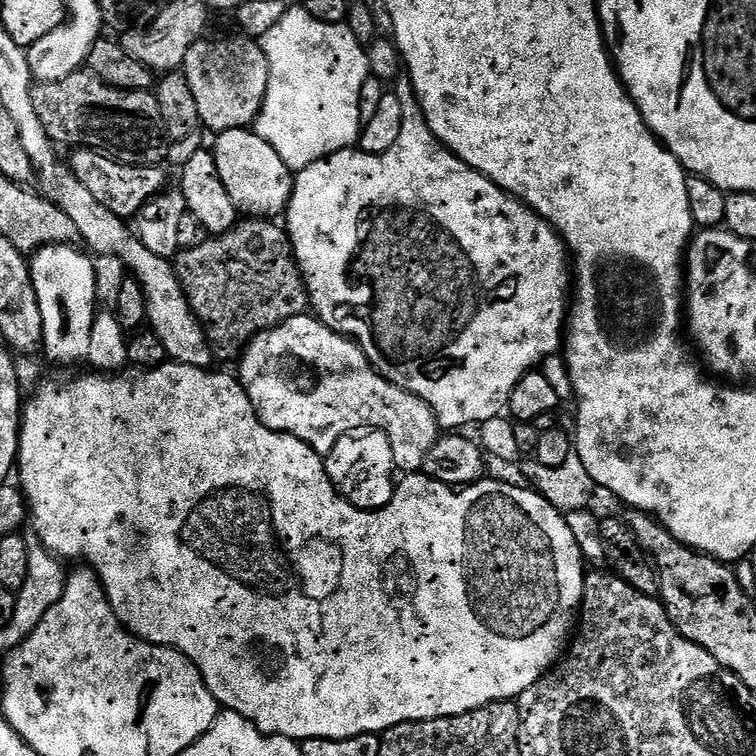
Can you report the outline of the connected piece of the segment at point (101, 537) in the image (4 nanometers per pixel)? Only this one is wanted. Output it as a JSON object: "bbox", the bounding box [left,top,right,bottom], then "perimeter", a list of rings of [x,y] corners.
{"bbox":[18,362,586,742],"perimeter":[[[165,362],[165,363],[163,363],[163,364],[161,364],[161,365],[160,365],[160,367],[158,367],[158,368],[149,368],[149,369],[147,369],[147,370],[124,370],[124,371],[121,371],[121,372],[120,372],[120,373],[119,373],[119,374],[89,374],[89,375],[90,375],[90,376],[76,376],[76,377],[74,377],[74,378],[73,378],[73,380],[68,380],[68,381],[66,381],[66,382],[65,382],[65,384],[63,384],[63,382],[62,382],[62,381],[60,381],[60,380],[49,380],[49,378],[48,378],[48,379],[45,379],[45,380],[44,380],[44,381],[43,381],[43,383],[41,383],[41,385],[40,385],[40,387],[39,387],[39,388],[38,388],[38,389],[37,389],[37,391],[36,391],[36,392],[35,392],[35,395],[33,395],[33,396],[32,396],[32,397],[31,397],[31,399],[29,399],[29,400],[28,400],[28,401],[27,401],[27,403],[25,403],[25,404],[24,404],[24,405],[23,405],[23,408],[22,408],[22,415],[21,415],[21,418],[20,418],[20,455],[19,455],[19,457],[18,457],[18,476],[19,476],[19,472],[20,472],[20,482],[19,482],[19,481],[18,481],[18,488],[19,488],[19,490],[21,490],[21,491],[22,491],[22,492],[23,492],[23,496],[24,496],[24,498],[25,498],[25,501],[26,501],[26,503],[27,503],[27,511],[28,511],[28,512],[29,512],[29,513],[30,513],[30,526],[31,526],[31,524],[32,524],[32,528],[31,528],[31,531],[32,531],[32,532],[33,532],[33,533],[34,533],[34,535],[35,535],[35,536],[37,536],[37,538],[38,538],[38,539],[40,539],[40,543],[42,543],[42,544],[44,544],[44,545],[45,545],[45,546],[46,546],[46,550],[47,550],[47,551],[48,551],[48,552],[50,552],[50,553],[52,553],[52,555],[53,555],[53,556],[55,556],[55,557],[57,557],[57,558],[59,558],[59,559],[60,559],[60,560],[61,560],[61,561],[64,561],[64,562],[69,562],[69,561],[68,561],[68,560],[76,560],[76,561],[72,561],[72,562],[83,562],[83,563],[84,563],[84,564],[85,564],[85,565],[87,565],[87,567],[89,567],[89,568],[95,568],[95,569],[96,569],[96,573],[97,573],[97,574],[98,574],[98,575],[99,575],[99,576],[100,576],[100,581],[101,581],[101,582],[102,582],[102,586],[103,586],[103,587],[104,587],[104,589],[105,589],[105,590],[106,590],[106,594],[107,594],[107,595],[108,595],[108,601],[109,601],[109,602],[110,602],[110,606],[111,606],[111,607],[112,607],[112,609],[113,609],[113,610],[114,610],[114,614],[115,614],[115,615],[116,615],[116,617],[118,617],[118,619],[119,619],[119,620],[120,620],[120,622],[121,622],[121,624],[123,624],[123,625],[124,625],[124,627],[125,627],[125,628],[127,628],[127,629],[128,629],[128,631],[129,631],[129,632],[131,632],[131,633],[132,633],[132,635],[133,635],[133,636],[138,636],[138,637],[140,637],[140,639],[141,639],[141,640],[148,640],[148,641],[149,641],[149,642],[151,642],[151,643],[152,643],[152,644],[160,644],[160,645],[161,645],[161,646],[162,646],[162,647],[164,647],[164,648],[172,648],[172,649],[174,649],[174,650],[175,650],[175,651],[176,651],[176,652],[180,652],[180,653],[182,653],[182,655],[184,655],[184,656],[185,656],[185,658],[186,658],[186,659],[187,659],[187,660],[188,660],[188,661],[190,661],[190,662],[191,662],[191,663],[192,663],[192,665],[193,665],[193,666],[195,666],[195,668],[196,668],[196,669],[198,669],[198,670],[199,670],[199,671],[200,671],[200,673],[201,673],[201,674],[202,674],[202,678],[203,678],[203,679],[204,679],[204,681],[205,681],[205,682],[206,682],[206,686],[207,686],[207,687],[208,687],[208,689],[209,689],[209,690],[210,690],[210,694],[214,694],[214,698],[215,698],[215,699],[216,699],[216,701],[218,701],[218,703],[219,703],[219,704],[220,704],[220,706],[221,706],[221,709],[224,709],[224,710],[227,710],[227,711],[229,711],[229,712],[237,712],[237,713],[238,713],[238,714],[242,714],[242,718],[246,718],[246,719],[247,719],[247,720],[249,720],[249,721],[250,721],[250,722],[251,722],[251,723],[252,723],[252,724],[253,724],[253,726],[254,726],[254,727],[255,727],[255,728],[257,728],[257,729],[258,729],[258,730],[259,730],[259,732],[263,732],[263,733],[264,733],[264,735],[265,735],[265,736],[284,736],[284,737],[285,737],[285,738],[287,738],[287,739],[288,739],[288,740],[295,740],[295,741],[297,741],[297,742],[303,742],[303,741],[306,741],[306,740],[309,740],[309,739],[310,739],[310,738],[326,738],[326,739],[327,739],[327,740],[341,740],[341,739],[342,739],[342,738],[354,738],[354,737],[355,737],[355,736],[361,736],[361,735],[362,735],[362,734],[366,734],[366,733],[367,733],[367,732],[375,732],[375,733],[377,733],[377,734],[383,734],[383,732],[384,732],[384,731],[385,731],[385,730],[386,730],[386,729],[388,729],[388,728],[393,728],[393,727],[394,727],[394,726],[398,726],[398,725],[399,725],[399,724],[401,724],[401,723],[402,723],[402,722],[410,722],[410,721],[411,721],[411,720],[433,720],[433,719],[434,719],[434,718],[446,718],[446,717],[447,717],[447,716],[457,716],[457,715],[458,715],[458,714],[466,714],[466,713],[467,713],[467,712],[473,712],[473,711],[474,711],[474,710],[478,710],[478,709],[479,709],[479,708],[481,708],[481,707],[482,707],[482,706],[486,706],[486,705],[487,705],[487,704],[495,704],[495,703],[496,703],[496,701],[497,701],[497,700],[511,700],[511,701],[515,701],[515,700],[516,700],[516,699],[517,699],[517,698],[518,698],[518,697],[520,697],[520,695],[522,695],[522,694],[523,694],[523,693],[524,693],[524,692],[525,692],[525,691],[526,691],[526,690],[530,690],[530,686],[534,686],[534,685],[535,685],[535,684],[536,684],[536,683],[537,683],[537,682],[538,682],[538,681],[540,681],[540,680],[541,680],[541,679],[542,679],[542,677],[544,677],[544,675],[546,675],[546,673],[548,673],[548,671],[549,671],[549,670],[550,670],[550,669],[551,669],[551,668],[552,668],[552,667],[553,667],[553,665],[555,665],[555,664],[556,664],[556,663],[557,663],[557,661],[559,661],[559,660],[560,660],[560,659],[561,659],[561,657],[563,657],[563,656],[564,656],[564,655],[565,655],[565,652],[566,652],[566,645],[567,645],[567,644],[568,644],[568,643],[569,643],[569,640],[570,640],[570,633],[571,633],[571,632],[572,632],[572,631],[573,631],[573,628],[574,628],[574,613],[575,613],[575,612],[576,612],[576,611],[577,611],[577,609],[579,609],[579,606],[580,606],[580,599],[581,599],[581,598],[582,598],[582,594],[583,594],[583,593],[584,593],[584,577],[585,577],[585,575],[586,575],[586,561],[585,561],[585,559],[584,559],[584,557],[583,557],[583,556],[581,556],[581,555],[580,555],[580,551],[579,551],[579,550],[578,550],[578,542],[574,542],[574,534],[570,534],[570,526],[569,526],[569,525],[568,525],[568,522],[567,522],[567,519],[566,519],[566,516],[565,516],[565,513],[563,513],[563,512],[561,512],[561,511],[560,511],[560,509],[558,509],[558,508],[556,508],[556,507],[554,507],[554,505],[552,505],[552,504],[551,504],[551,503],[550,503],[550,502],[549,502],[549,500],[547,500],[547,499],[546,499],[546,498],[545,498],[545,496],[542,496],[542,495],[540,495],[540,493],[539,493],[539,492],[537,492],[537,491],[535,491],[535,490],[533,490],[533,489],[532,489],[532,488],[531,488],[531,487],[528,487],[528,488],[529,488],[529,489],[528,489],[528,488],[519,488],[519,486],[518,486],[518,485],[516,485],[516,484],[503,484],[503,482],[502,482],[502,481],[500,481],[500,480],[491,480],[491,478],[485,478],[485,479],[482,479],[482,480],[477,480],[477,481],[476,481],[476,483],[475,483],[475,484],[469,484],[469,485],[467,485],[467,486],[460,486],[460,487],[456,487],[456,486],[453,486],[453,485],[451,485],[451,484],[443,484],[443,483],[442,483],[442,482],[441,482],[441,481],[440,481],[440,480],[434,480],[434,479],[432,479],[432,477],[431,477],[431,476],[425,476],[425,475],[423,475],[423,474],[408,474],[408,475],[405,475],[405,476],[404,476],[404,477],[403,477],[403,479],[404,479],[404,481],[402,481],[402,482],[401,482],[401,480],[400,480],[400,481],[399,481],[399,483],[397,483],[397,484],[396,484],[396,485],[395,485],[395,492],[394,492],[394,494],[393,494],[393,498],[392,498],[392,500],[391,500],[391,502],[389,502],[389,504],[388,504],[388,505],[387,505],[387,506],[385,506],[385,508],[382,508],[382,509],[374,509],[374,510],[372,510],[372,511],[360,511],[360,510],[359,510],[359,509],[357,509],[357,508],[356,508],[356,507],[355,507],[355,506],[354,506],[354,505],[352,505],[352,504],[351,504],[351,502],[350,502],[350,501],[348,501],[348,500],[345,500],[345,499],[344,499],[344,497],[343,497],[343,496],[341,496],[341,495],[340,495],[340,494],[339,494],[339,492],[338,492],[338,491],[337,491],[337,489],[336,489],[336,487],[335,487],[335,485],[333,485],[333,484],[332,484],[332,482],[331,482],[331,480],[330,480],[330,478],[329,478],[329,477],[328,477],[328,476],[327,476],[327,466],[326,466],[326,464],[325,464],[325,457],[324,457],[324,456],[323,456],[323,455],[321,455],[321,453],[318,453],[318,452],[315,452],[315,450],[314,450],[314,449],[313,449],[313,448],[311,448],[311,446],[309,446],[309,444],[307,444],[307,443],[306,443],[306,442],[302,442],[302,441],[301,441],[301,440],[299,440],[299,439],[298,439],[298,438],[294,438],[294,437],[293,437],[293,436],[292,436],[292,435],[291,435],[291,434],[289,434],[289,433],[288,433],[288,432],[275,432],[275,431],[274,431],[274,430],[270,430],[270,429],[269,429],[269,428],[267,428],[267,426],[266,426],[266,425],[265,425],[265,424],[264,424],[264,423],[263,423],[263,422],[261,422],[261,420],[259,420],[259,419],[258,419],[258,417],[256,417],[256,411],[255,411],[255,410],[254,410],[254,406],[253,406],[253,405],[252,405],[252,403],[251,403],[251,402],[250,402],[250,398],[249,398],[249,397],[248,397],[248,395],[247,395],[247,394],[246,394],[246,390],[245,390],[245,389],[244,389],[244,388],[243,388],[243,386],[242,386],[242,385],[241,385],[241,384],[240,384],[240,381],[239,381],[239,379],[237,379],[237,377],[236,377],[236,376],[235,376],[235,375],[232,375],[232,376],[223,376],[223,374],[222,374],[222,373],[220,373],[220,372],[216,372],[216,371],[217,371],[217,370],[209,370],[209,369],[207,369],[207,368],[195,368],[195,367],[194,367],[194,366],[186,366],[186,365],[185,365],[185,364],[178,364],[178,363],[175,363],[175,362]]]}

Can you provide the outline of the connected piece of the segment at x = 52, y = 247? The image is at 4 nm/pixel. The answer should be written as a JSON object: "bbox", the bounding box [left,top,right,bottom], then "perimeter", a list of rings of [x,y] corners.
{"bbox":[30,244,98,364],"perimeter":[[[45,244],[30,260],[34,290],[42,310],[42,352],[56,364],[87,361],[98,301],[93,257],[87,251],[84,252],[79,252],[72,244]]]}

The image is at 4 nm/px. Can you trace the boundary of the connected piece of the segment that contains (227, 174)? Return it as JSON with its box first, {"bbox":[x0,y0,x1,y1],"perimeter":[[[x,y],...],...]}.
{"bbox":[211,128,294,218],"perimeter":[[[247,128],[226,130],[215,140],[216,148],[213,147],[211,153],[218,162],[218,178],[222,178],[222,186],[226,186],[226,194],[230,194],[230,202],[234,202],[237,213],[248,218],[283,217],[292,197],[294,173],[278,158],[278,150],[255,130]]]}

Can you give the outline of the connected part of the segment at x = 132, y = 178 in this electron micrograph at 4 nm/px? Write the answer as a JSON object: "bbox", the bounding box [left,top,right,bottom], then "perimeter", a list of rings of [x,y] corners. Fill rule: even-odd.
{"bbox":[70,147,165,218],"perimeter":[[[77,147],[70,159],[72,173],[106,206],[106,210],[114,210],[114,214],[125,218],[135,217],[137,212],[146,206],[160,192],[165,191],[164,168],[160,166],[137,166],[135,164],[121,164],[119,160],[100,150]]]}

